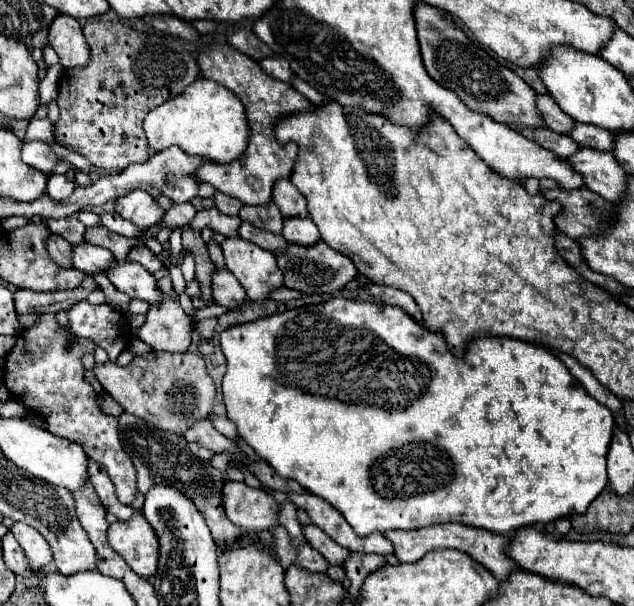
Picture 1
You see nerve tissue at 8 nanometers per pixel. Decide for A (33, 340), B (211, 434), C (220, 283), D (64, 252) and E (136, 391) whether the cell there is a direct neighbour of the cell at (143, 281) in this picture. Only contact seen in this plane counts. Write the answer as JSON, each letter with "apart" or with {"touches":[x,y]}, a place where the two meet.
{"A":"apart","B":"apart","C":"apart","D":"apart","E":"apart"}

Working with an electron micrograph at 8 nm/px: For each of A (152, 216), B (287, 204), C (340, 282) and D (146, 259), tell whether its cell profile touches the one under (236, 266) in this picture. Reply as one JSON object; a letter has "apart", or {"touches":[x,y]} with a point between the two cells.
{"A":"apart","B":"apart","C":{"touches":[280,269]},"D":"apart"}

